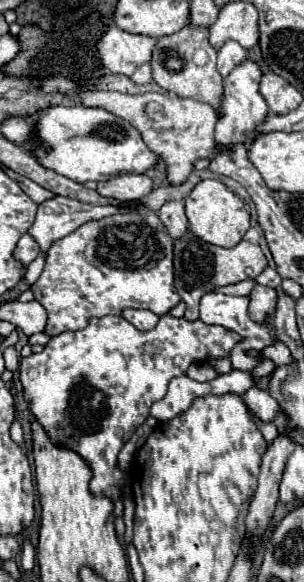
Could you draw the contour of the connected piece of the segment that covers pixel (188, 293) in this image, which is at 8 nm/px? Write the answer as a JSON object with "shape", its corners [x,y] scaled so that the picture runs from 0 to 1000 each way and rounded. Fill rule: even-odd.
{"shape":[[[822,392],[809,409],[789,419],[776,419],[770,426],[724,426],[724,423],[684,419],[684,416],[658,412],[651,405],[638,405],[632,399],[618,399],[618,402],[605,402],[605,409],[579,412],[572,491],[592,505],[592,512],[612,519],[605,546],[618,546],[618,550],[651,546],[651,519],[678,502],[697,502],[743,488],[776,488],[789,481],[842,478],[849,471],[862,471],[862,464],[882,457],[882,450],[849,423],[849,412],[855,412],[855,402],[836,392]],[[809,412],[822,412],[822,416],[809,416]]]}

